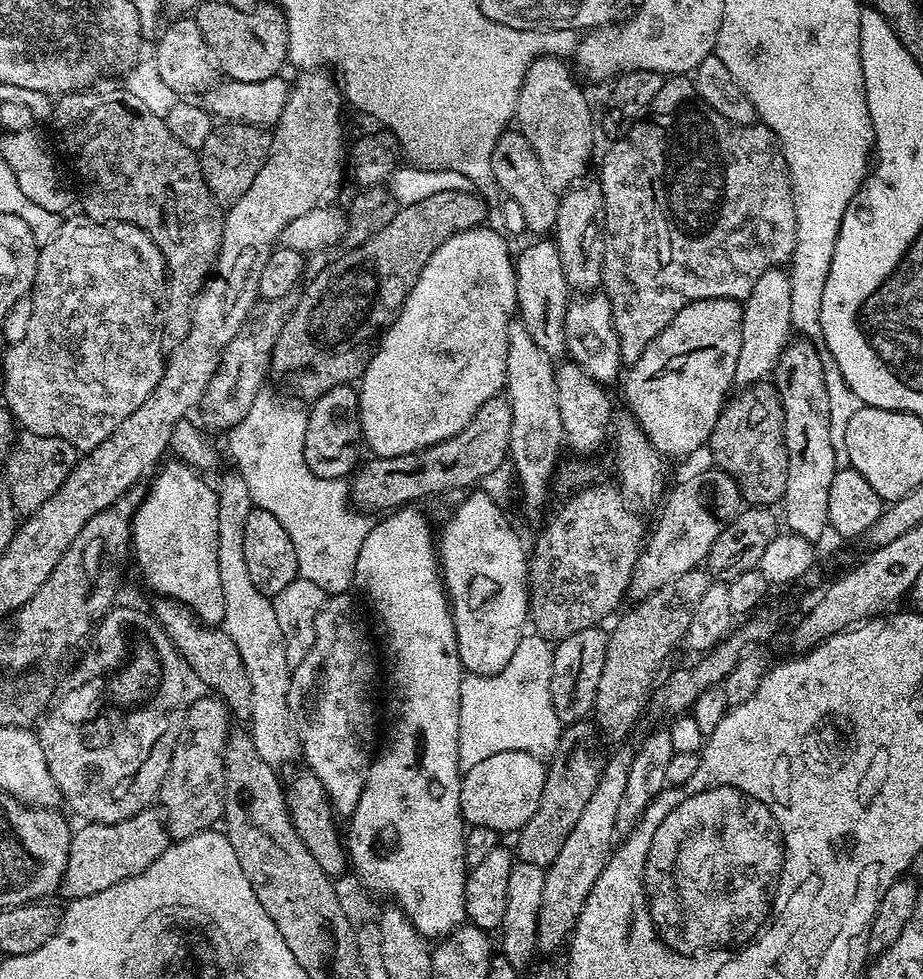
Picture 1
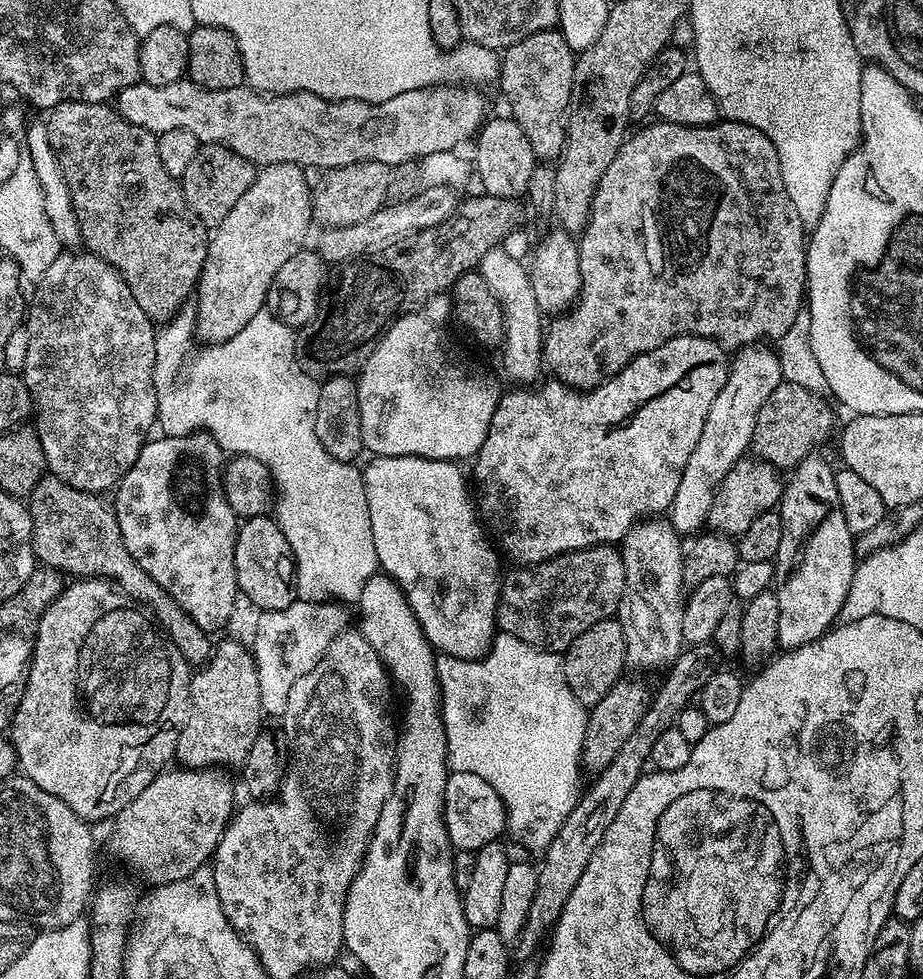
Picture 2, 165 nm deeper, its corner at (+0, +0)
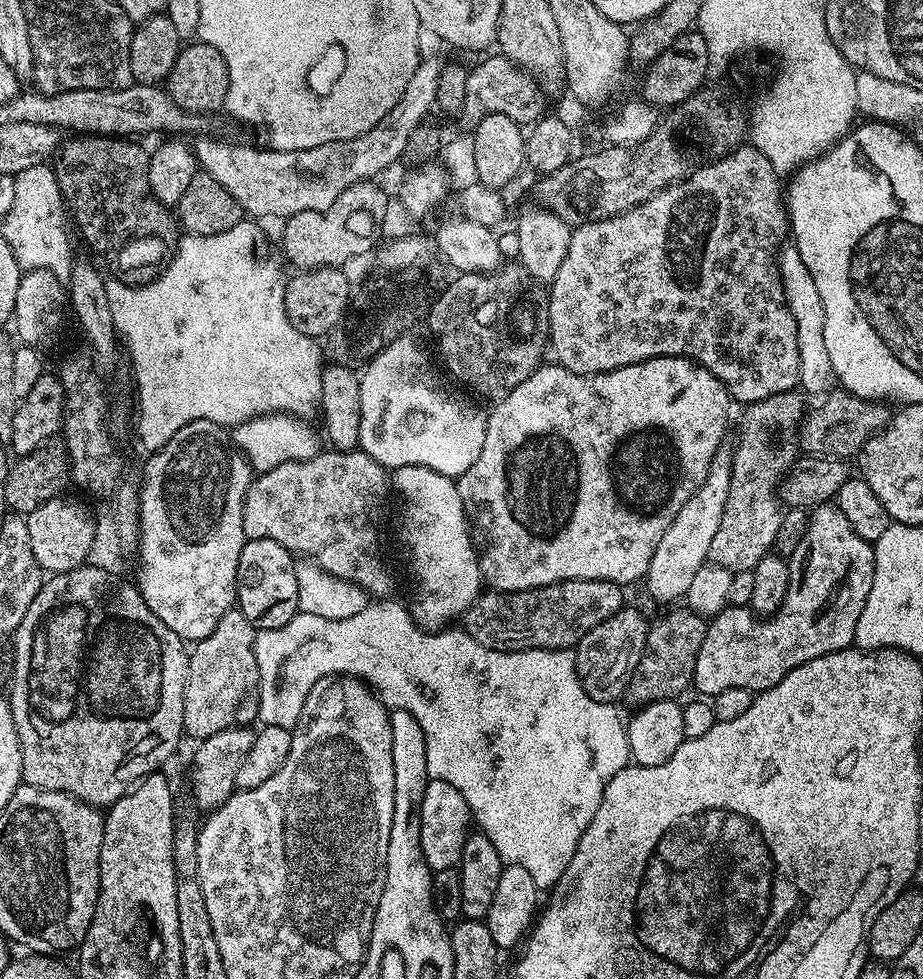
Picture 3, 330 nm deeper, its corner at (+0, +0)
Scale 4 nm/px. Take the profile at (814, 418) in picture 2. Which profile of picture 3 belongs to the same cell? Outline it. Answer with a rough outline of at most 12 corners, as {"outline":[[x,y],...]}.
{"outline":[[836,390],[798,439],[812,458],[848,458],[888,425],[889,405]]}

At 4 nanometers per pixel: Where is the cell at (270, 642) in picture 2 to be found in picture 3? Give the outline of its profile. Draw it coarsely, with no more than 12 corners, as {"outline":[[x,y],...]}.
{"outline":[[393,598],[261,628],[261,725],[355,674],[553,889],[629,767],[567,648]]}

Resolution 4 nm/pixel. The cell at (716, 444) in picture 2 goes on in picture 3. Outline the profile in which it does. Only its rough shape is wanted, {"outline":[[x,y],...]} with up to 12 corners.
{"outline":[[732,448],[662,534],[646,573],[658,600],[687,597],[730,490]]}

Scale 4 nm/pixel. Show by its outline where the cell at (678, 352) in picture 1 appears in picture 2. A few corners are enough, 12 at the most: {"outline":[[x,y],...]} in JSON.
{"outline":[[729,353],[505,391],[474,504],[517,565],[667,513]]}

